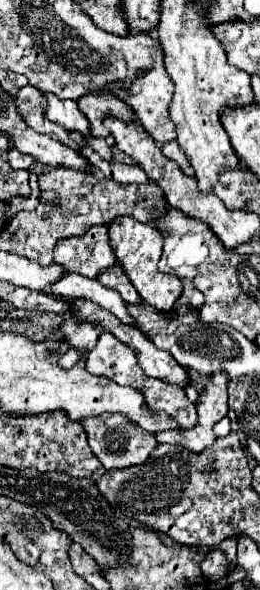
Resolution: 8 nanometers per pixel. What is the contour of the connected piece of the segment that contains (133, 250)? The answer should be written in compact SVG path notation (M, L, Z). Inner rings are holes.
M117 216L109 224L109 238L111 238L111 248L113 248L119 264L123 266L123 270L129 276L131 284L135 286L135 290L139 292L141 300L145 304L149 304L149 306L155 306L157 310L169 312L173 308L175 300L181 296L183 286L181 286L181 280L177 276L163 274L157 268L157 262L159 262L161 250L163 250L161 232L157 228L153 228L153 226L143 226L135 218Z

